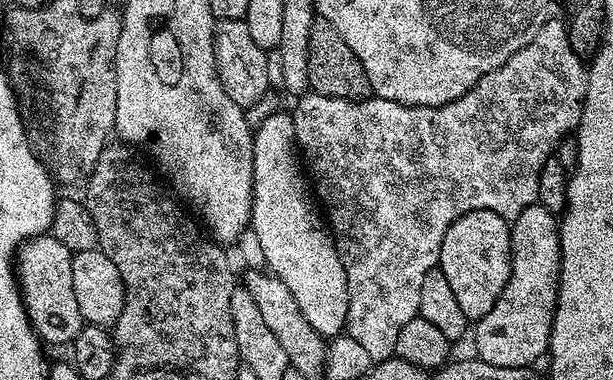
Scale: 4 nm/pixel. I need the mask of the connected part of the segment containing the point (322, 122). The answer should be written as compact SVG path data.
M551 16L532 36L532 40L516 56L512 56L503 66L488 72L464 96L455 102L443 106L405 106L392 100L384 100L371 96L361 100L352 98L329 98L323 94L307 92L297 99L298 107L292 110L294 127L296 128L295 142L298 144L300 157L312 179L312 190L317 201L324 207L325 217L334 236L334 245L344 264L344 272L348 276L348 316L346 317L345 333L354 337L371 356L374 364L385 362L395 357L396 340L400 336L400 328L408 324L408 320L418 317L420 308L420 284L424 284L424 276L438 266L440 244L444 244L444 232L452 228L460 216L477 210L491 210L504 219L513 220L524 212L524 208L535 205L540 188L540 172L544 164L557 151L563 138L573 135L578 129L578 121L582 115L582 102L586 98L587 63L576 52L572 52L572 44L568 40L567 23Z

